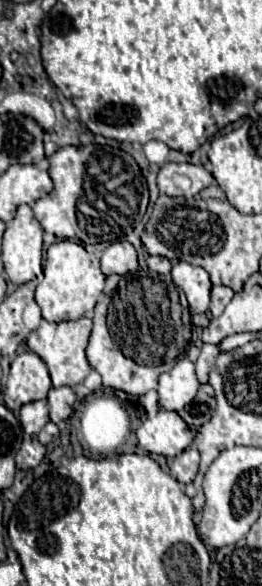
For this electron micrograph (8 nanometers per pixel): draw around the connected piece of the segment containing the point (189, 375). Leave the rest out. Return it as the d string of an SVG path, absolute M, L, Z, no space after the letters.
M179 360L169 372L159 376L159 404L165 410L179 412L197 396L199 380L195 376L195 364Z

